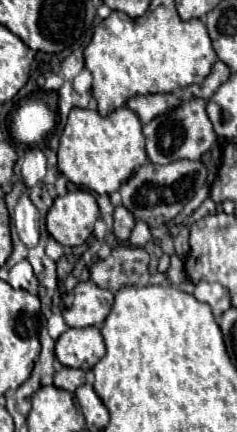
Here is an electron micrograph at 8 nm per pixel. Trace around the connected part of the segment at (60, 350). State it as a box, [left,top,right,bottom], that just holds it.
[55,328,105,370]

